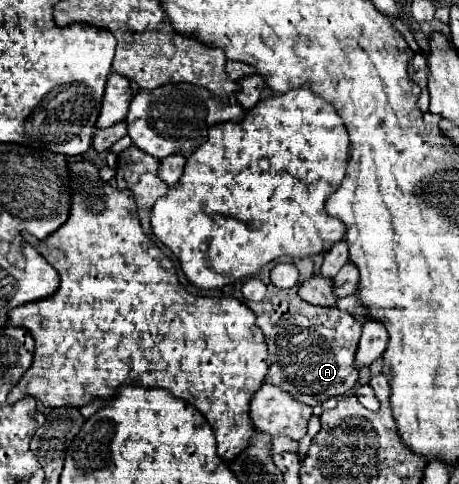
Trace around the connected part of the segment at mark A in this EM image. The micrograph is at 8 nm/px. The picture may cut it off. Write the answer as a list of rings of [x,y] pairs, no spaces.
[[[276,262],[264,266],[258,272],[268,286],[266,298],[262,302],[246,300],[246,306],[256,314],[256,326],[262,330],[268,344],[268,374],[266,384],[274,384],[286,390],[298,402],[308,406],[318,406],[330,396],[342,396],[352,386],[356,386],[358,370],[354,370],[354,354],[362,334],[362,324],[348,312],[338,308],[312,306],[298,296],[298,286],[290,290],[276,288],[270,282],[270,270]]]

